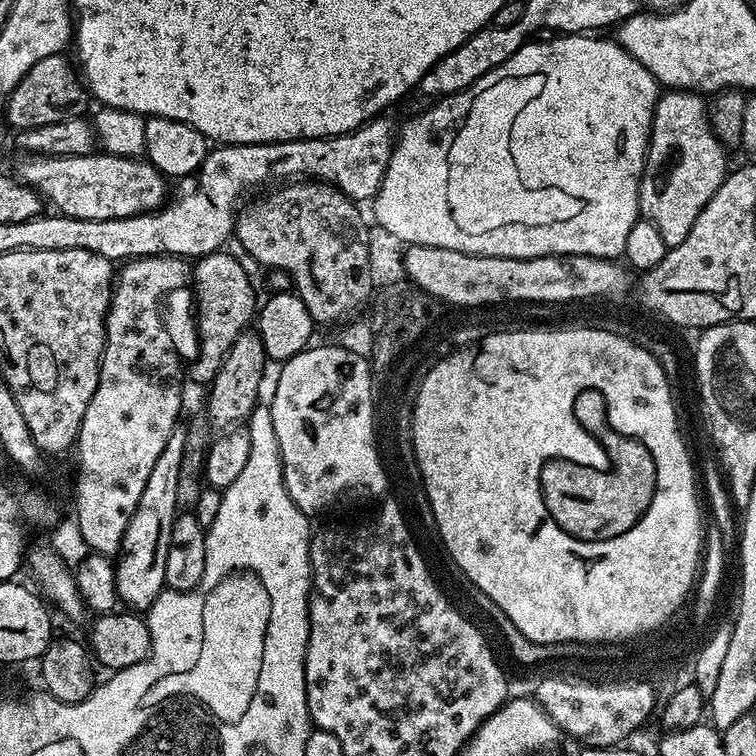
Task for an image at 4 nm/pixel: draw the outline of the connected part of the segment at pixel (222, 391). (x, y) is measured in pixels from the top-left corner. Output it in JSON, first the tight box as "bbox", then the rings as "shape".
{"bbox":[206,330,266,430],"shape":[[[246,330],[230,346],[218,374],[211,382],[208,392],[208,409],[206,415],[211,427],[216,430],[231,430],[243,425],[258,407],[256,400],[260,396],[260,383],[264,380],[266,357],[262,338],[255,331]]]}

